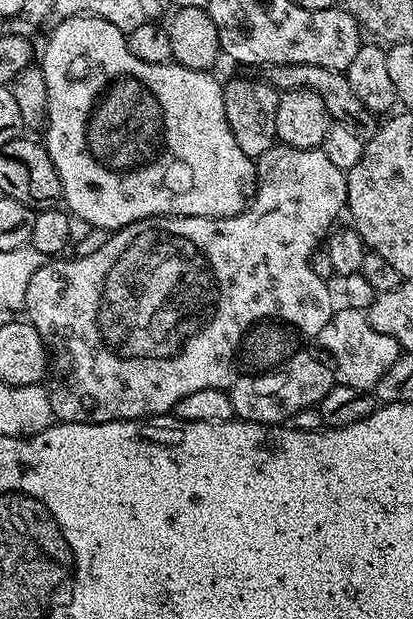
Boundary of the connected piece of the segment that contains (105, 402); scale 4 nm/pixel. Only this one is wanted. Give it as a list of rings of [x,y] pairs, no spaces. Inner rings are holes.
[[[277,145],[258,160],[258,182],[256,193],[247,209],[234,217],[225,219],[207,219],[206,217],[190,217],[189,215],[157,215],[155,219],[140,219],[121,227],[119,231],[109,234],[106,245],[89,255],[80,255],[76,259],[56,257],[46,261],[34,277],[30,277],[30,286],[26,288],[27,322],[38,329],[48,348],[50,359],[50,409],[53,416],[62,423],[113,423],[123,419],[143,419],[169,414],[189,393],[198,389],[228,388],[228,355],[232,355],[232,347],[236,347],[236,339],[240,339],[240,331],[244,331],[244,323],[248,319],[256,319],[256,315],[288,315],[288,319],[296,319],[304,331],[322,333],[326,329],[326,321],[330,321],[334,304],[329,284],[312,268],[312,253],[327,240],[328,232],[333,230],[340,211],[345,210],[348,202],[348,177],[346,172],[338,169],[330,157],[322,149],[298,149]]]

